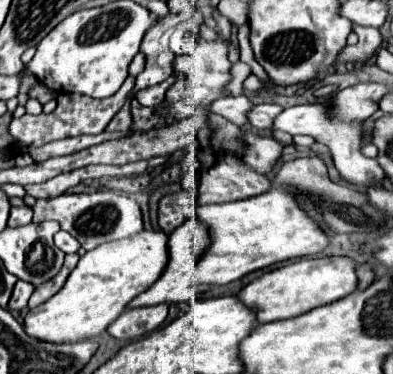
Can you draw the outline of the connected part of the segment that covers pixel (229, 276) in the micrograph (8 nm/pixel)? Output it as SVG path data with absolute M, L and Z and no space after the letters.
M272 188L262 196L246 198L238 202L198 206L196 214L208 226L208 232L210 232L210 244L206 252L200 256L194 268L178 270L178 262L168 262L162 276L146 292L138 294L128 304L128 308L154 306L162 302L172 304L166 298L168 292L172 298L180 298L180 300L184 298L190 302L196 294L198 284L218 284L218 286L230 284L260 268L266 268L290 258L310 256L328 246L328 236L316 226L316 222L312 222L312 218L304 210L300 210L292 194L286 192L284 188Z

